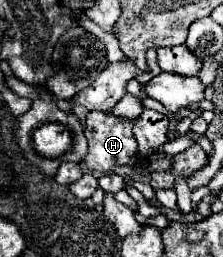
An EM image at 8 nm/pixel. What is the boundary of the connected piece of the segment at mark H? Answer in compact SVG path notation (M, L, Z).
M89 112L85 136L89 140L89 154L85 158L85 168L89 172L111 174L115 166L127 166L137 156L137 140L133 134L133 126L137 120L119 120L113 112Z

